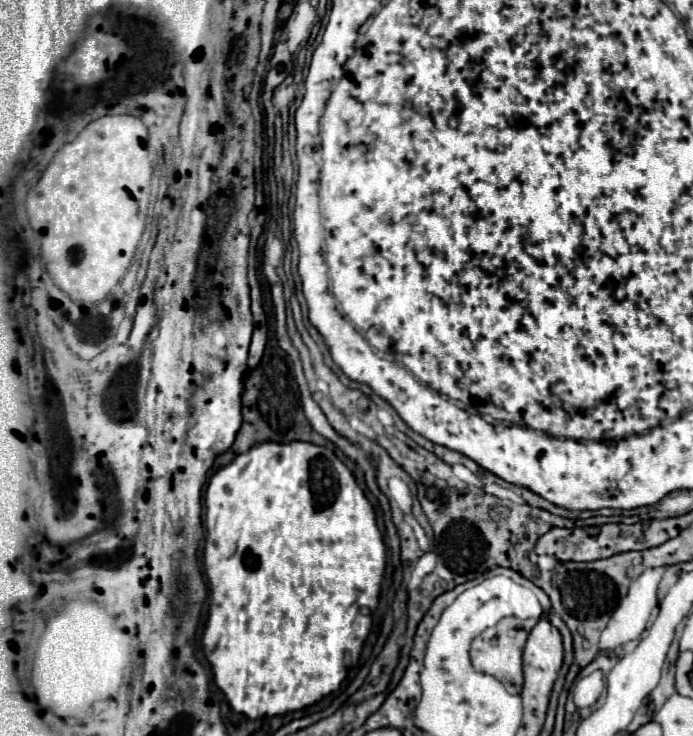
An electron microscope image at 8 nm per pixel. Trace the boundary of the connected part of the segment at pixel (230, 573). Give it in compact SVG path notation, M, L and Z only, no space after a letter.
M292 442L292 444L258 444L246 454L234 458L232 464L220 468L208 484L206 490L206 546L204 546L204 568L210 582L210 612L202 636L204 656L212 666L214 682L222 690L230 708L248 720L258 720L262 716L282 716L296 710L304 710L320 702L322 698L336 692L348 676L348 670L358 664L362 646L368 638L372 626L372 614L378 606L380 584L386 566L386 546L382 534L376 526L376 514L366 500L364 492L356 484L350 470L336 458L334 452L322 446Z

